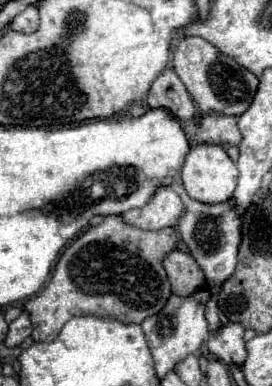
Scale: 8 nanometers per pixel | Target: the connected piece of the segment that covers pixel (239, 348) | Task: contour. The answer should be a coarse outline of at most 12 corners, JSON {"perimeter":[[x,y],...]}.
{"perimeter":[[226,322],[210,332],[208,350],[224,364],[242,364],[244,326]]}

